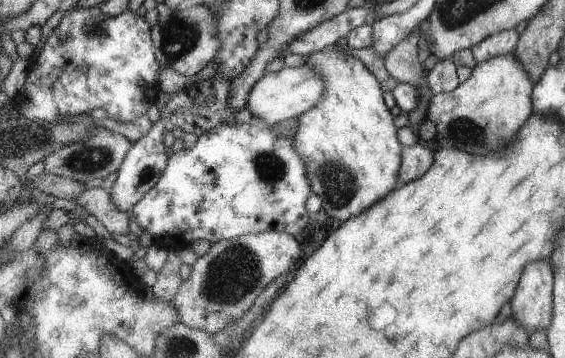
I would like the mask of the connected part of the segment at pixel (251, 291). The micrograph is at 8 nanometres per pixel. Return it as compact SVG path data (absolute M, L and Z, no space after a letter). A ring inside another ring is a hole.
M279 231L251 233L211 243L209 252L197 257L189 277L182 281L173 297L173 306L180 311L180 322L212 335L233 326L269 282L283 273L292 274L300 254L298 240Z

